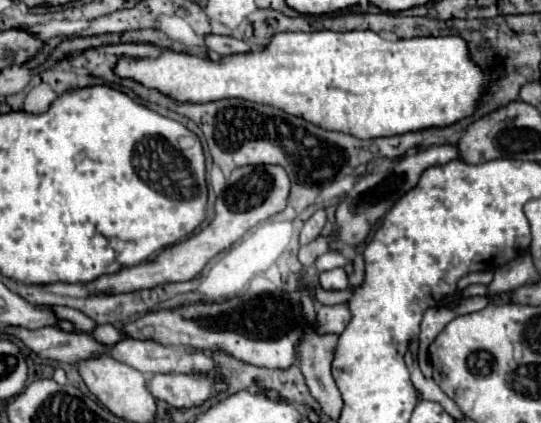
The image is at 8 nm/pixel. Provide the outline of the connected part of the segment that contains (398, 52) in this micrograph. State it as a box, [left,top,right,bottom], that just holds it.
[116,31,504,139]

